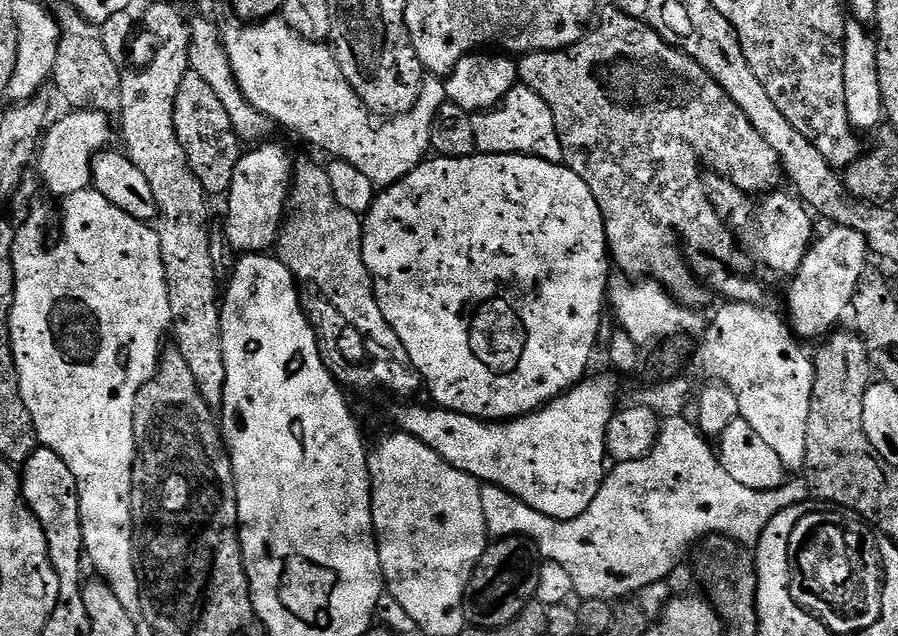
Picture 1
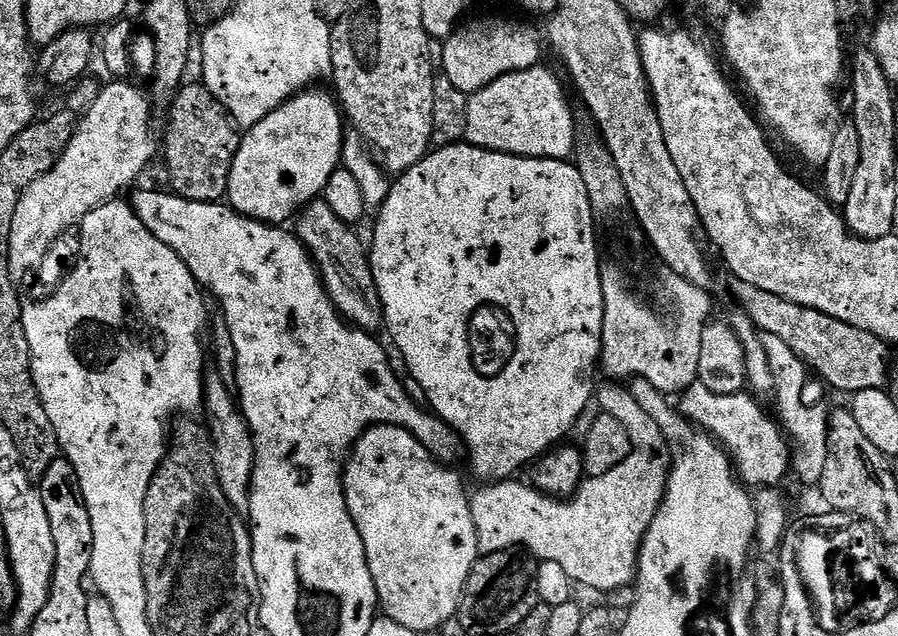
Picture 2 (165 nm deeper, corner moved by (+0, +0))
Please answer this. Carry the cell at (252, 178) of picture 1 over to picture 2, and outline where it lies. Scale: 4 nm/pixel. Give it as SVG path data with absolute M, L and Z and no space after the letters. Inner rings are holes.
M305 90L247 129L232 163L227 203L251 220L283 225L323 193L330 174L341 167L346 120L331 91Z

